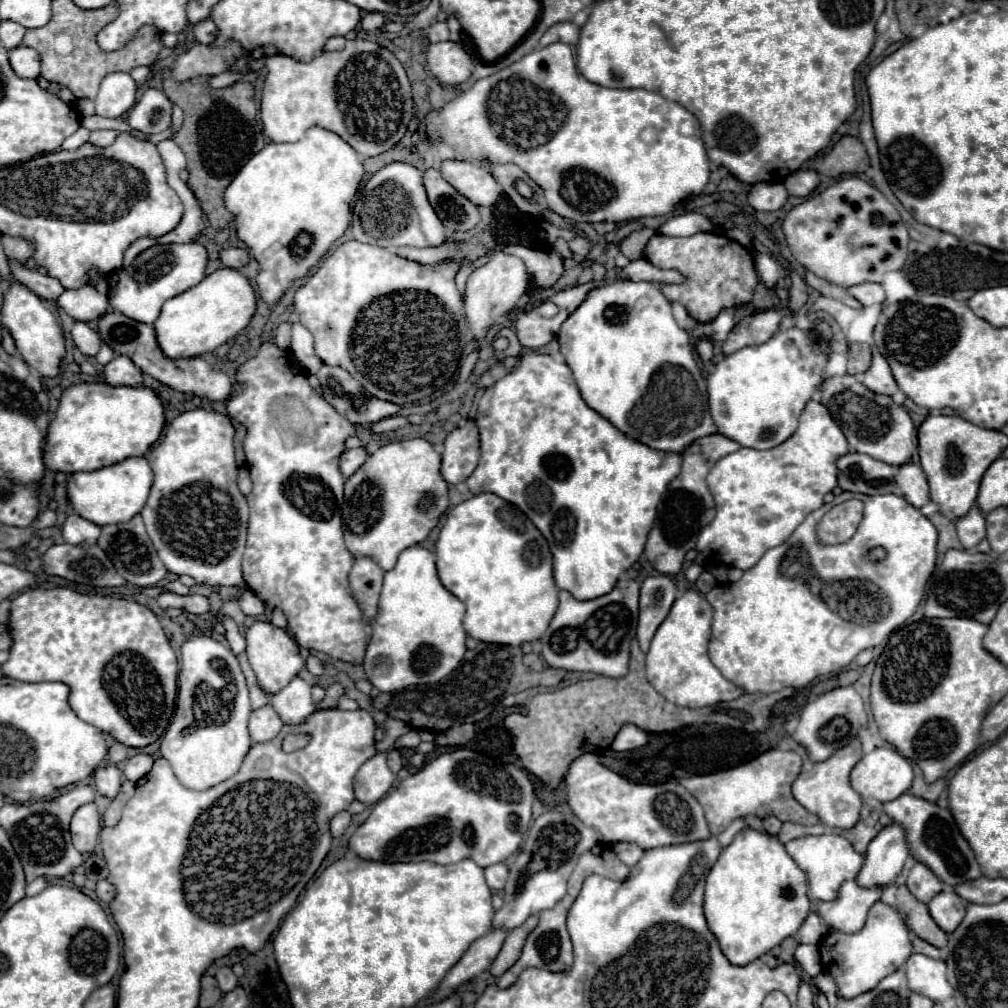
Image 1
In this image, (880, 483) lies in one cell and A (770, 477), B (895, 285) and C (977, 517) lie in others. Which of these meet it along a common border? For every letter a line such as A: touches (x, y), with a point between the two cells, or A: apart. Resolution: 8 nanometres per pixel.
A: touches (837, 468)
B: apart
C: apart

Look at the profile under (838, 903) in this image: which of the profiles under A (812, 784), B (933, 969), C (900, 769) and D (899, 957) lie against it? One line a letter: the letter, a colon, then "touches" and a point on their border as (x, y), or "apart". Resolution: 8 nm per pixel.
A: apart
B: apart
C: apart
D: touches (861, 928)

